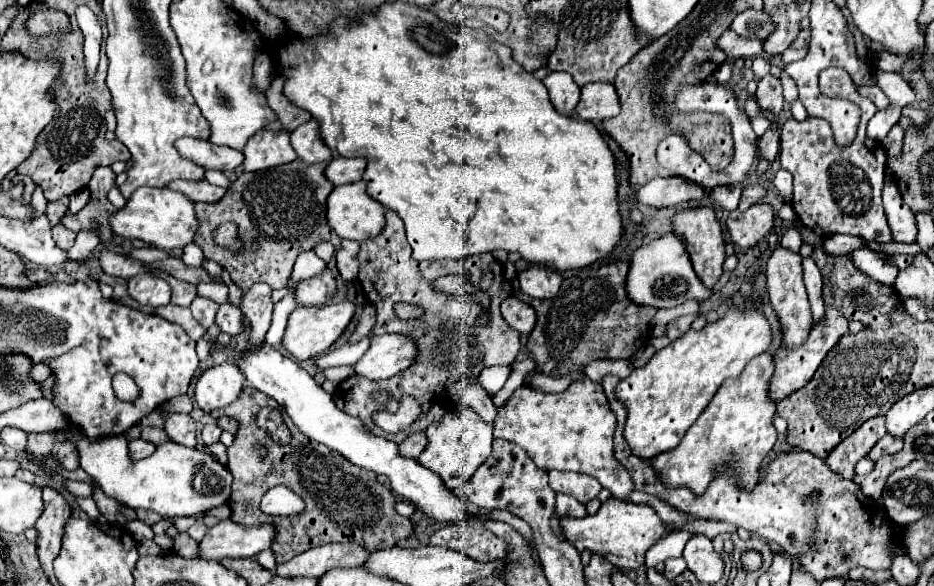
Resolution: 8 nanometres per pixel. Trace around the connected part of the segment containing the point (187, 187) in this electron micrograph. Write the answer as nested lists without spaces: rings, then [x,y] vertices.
[[[182,179],[180,181],[170,181],[168,189],[180,191],[182,195],[186,195],[194,203],[218,203],[224,197],[224,193],[226,193],[226,189],[210,185],[208,181],[188,183],[188,181],[182,181]]]

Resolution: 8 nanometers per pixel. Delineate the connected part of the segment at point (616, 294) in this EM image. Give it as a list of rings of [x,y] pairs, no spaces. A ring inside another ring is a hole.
[[[614,261],[596,269],[580,269],[580,273],[572,271],[564,277],[556,297],[544,301],[528,297],[538,315],[538,323],[528,337],[528,349],[544,375],[572,375],[578,381],[584,377],[580,367],[592,361],[592,353],[600,351],[598,357],[608,359],[630,359],[644,347],[656,309],[640,307],[628,299],[628,267],[628,261]]]

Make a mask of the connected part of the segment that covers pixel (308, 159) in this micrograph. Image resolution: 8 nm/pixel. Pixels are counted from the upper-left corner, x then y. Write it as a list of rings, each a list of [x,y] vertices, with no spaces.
[[[314,119],[304,123],[304,127],[298,127],[290,135],[290,145],[294,147],[298,157],[308,165],[324,163],[324,161],[332,159],[332,151],[324,143],[320,143],[320,137],[316,135],[316,121]]]

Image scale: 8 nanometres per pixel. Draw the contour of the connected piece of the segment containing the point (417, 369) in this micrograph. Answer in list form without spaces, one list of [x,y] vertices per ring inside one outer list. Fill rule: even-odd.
[[[386,211],[386,227],[380,235],[380,239],[372,239],[368,243],[362,243],[360,253],[360,283],[370,299],[370,303],[376,307],[376,325],[372,329],[374,335],[384,335],[384,333],[402,333],[408,335],[418,353],[414,363],[394,375],[392,379],[384,381],[366,381],[360,375],[352,375],[344,379],[334,393],[334,403],[348,415],[358,417],[368,429],[372,429],[374,435],[382,435],[384,431],[378,429],[372,421],[374,411],[380,409],[380,403],[372,401],[374,391],[388,391],[390,401],[382,405],[382,409],[398,409],[398,401],[402,395],[412,395],[420,401],[422,405],[422,417],[406,431],[390,435],[384,433],[384,439],[392,439],[394,443],[402,443],[408,435],[416,431],[426,431],[426,427],[442,415],[453,412],[456,409],[456,402],[451,402],[446,396],[446,387],[456,385],[462,379],[468,379],[472,383],[478,383],[480,371],[490,365],[512,365],[518,351],[520,351],[520,333],[508,327],[508,323],[500,315],[500,303],[512,295],[512,285],[504,277],[502,263],[492,257],[492,253],[480,253],[468,259],[460,261],[416,261],[410,255],[410,247],[404,235],[404,223],[394,211]],[[450,273],[462,273],[472,279],[476,287],[482,287],[492,297],[490,305],[490,323],[488,325],[478,325],[478,319],[484,315],[484,309],[470,299],[468,295],[460,297],[448,297],[440,295],[432,289],[432,281],[450,275]],[[396,303],[410,303],[416,307],[424,309],[424,315],[420,319],[400,319],[394,313]],[[436,405],[436,411],[432,409]]]

